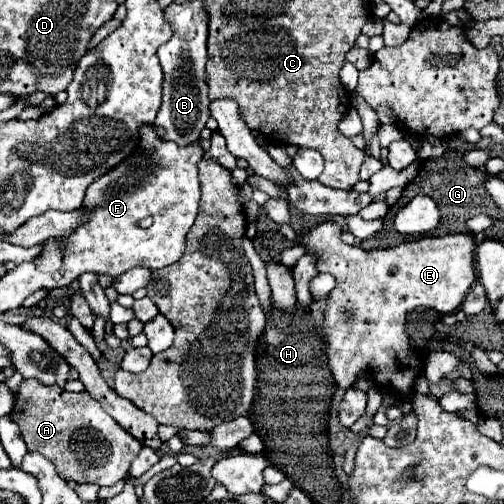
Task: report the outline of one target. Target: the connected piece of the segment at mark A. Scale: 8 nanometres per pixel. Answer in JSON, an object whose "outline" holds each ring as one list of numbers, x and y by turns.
{"outline":[[35,379,21,383,11,417,19,425,27,449,45,455,63,479,77,483,115,485,129,473,131,461,143,447,143,443,117,425,111,415,103,413,101,405,87,391,69,393]]}

